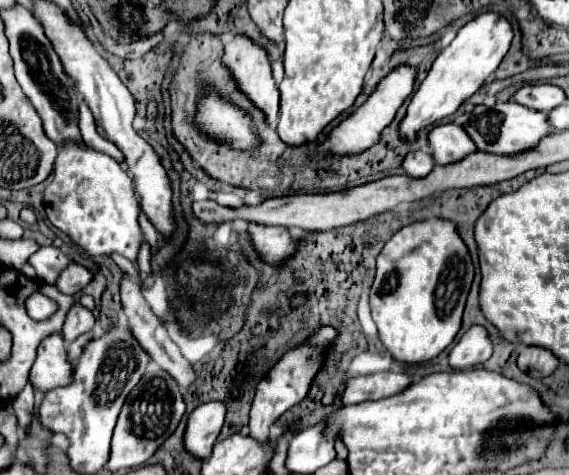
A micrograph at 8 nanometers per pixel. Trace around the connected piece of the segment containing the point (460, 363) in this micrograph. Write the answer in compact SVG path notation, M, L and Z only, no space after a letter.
M474 324L452 348L450 352L450 366L454 370L468 370L492 356L492 340L484 326Z

